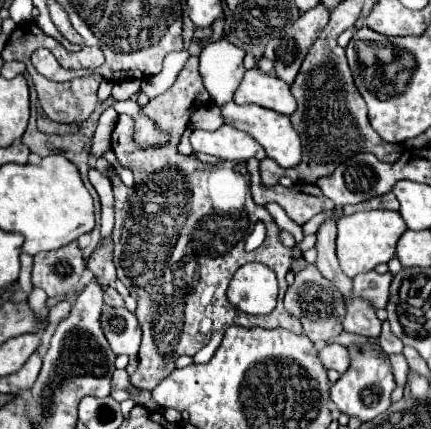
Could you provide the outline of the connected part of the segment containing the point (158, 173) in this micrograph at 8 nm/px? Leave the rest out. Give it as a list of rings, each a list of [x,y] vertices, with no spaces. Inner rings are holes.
[[[190,57],[182,71],[178,73],[174,85],[158,95],[156,99],[150,99],[148,105],[140,109],[142,115],[150,117],[156,123],[156,129],[168,135],[168,145],[154,145],[154,147],[140,147],[134,141],[134,119],[130,115],[120,115],[118,123],[112,133],[112,151],[118,157],[118,161],[132,169],[136,177],[134,187],[126,187],[120,177],[112,177],[114,187],[114,211],[116,211],[116,225],[112,231],[114,237],[114,263],[118,269],[118,279],[128,287],[130,295],[134,293],[138,299],[136,317],[142,327],[142,345],[140,345],[140,365],[132,373],[134,385],[152,391],[170,371],[174,369],[174,359],[180,355],[194,355],[198,353],[206,343],[210,343],[212,335],[216,331],[226,331],[230,325],[244,325],[244,327],[264,327],[264,329],[288,329],[292,333],[302,333],[302,325],[298,319],[294,319],[284,309],[284,295],[286,293],[286,279],[284,275],[290,271],[292,263],[292,249],[286,247],[280,239],[280,229],[274,223],[274,219],[268,215],[268,211],[262,205],[256,205],[252,201],[250,189],[248,189],[248,171],[246,165],[240,161],[222,161],[218,165],[206,165],[198,161],[194,155],[178,155],[176,145],[180,141],[180,135],[188,127],[190,115],[208,103],[206,89],[202,87],[202,77],[198,71],[198,57]],[[256,221],[264,221],[266,225],[266,241],[256,251],[244,251],[244,243],[248,235],[252,233],[252,227]],[[250,261],[258,261],[268,265],[276,271],[279,284],[279,294],[276,309],[268,315],[248,315],[248,313],[236,313],[236,309],[226,299],[226,287],[234,275],[234,271]]]

